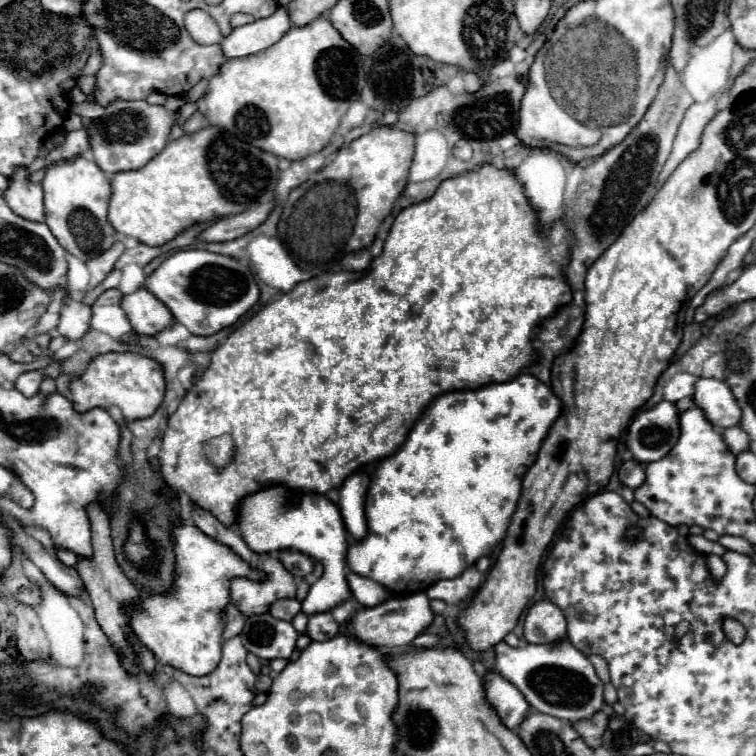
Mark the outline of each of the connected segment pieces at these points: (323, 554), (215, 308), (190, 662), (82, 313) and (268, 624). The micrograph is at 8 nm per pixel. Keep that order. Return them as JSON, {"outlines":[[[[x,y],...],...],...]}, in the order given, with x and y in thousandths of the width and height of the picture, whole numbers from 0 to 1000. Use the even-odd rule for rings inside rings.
{"outlines":[[[[373,643],[344,648],[320,661],[315,677],[315,701],[320,704],[325,720],[341,733],[389,725],[410,738],[418,738],[429,749],[429,762],[410,775],[407,788],[399,796],[399,810],[405,815],[434,810],[463,791],[466,783],[458,775],[460,704],[447,669],[442,669],[431,656],[405,653],[392,669],[381,661],[381,651]]],[[[275,331],[233,333],[193,368],[193,378],[225,407],[233,426],[246,431],[259,444],[280,444],[294,434],[307,431],[344,394],[336,360],[325,347]]],[[[238,696],[230,701],[233,728],[233,767],[230,780],[220,788],[188,786],[185,807],[169,807],[172,828],[185,849],[206,868],[212,878],[259,892],[278,892],[291,873],[296,802],[304,796],[304,767],[310,762],[347,765],[302,722],[283,717],[259,696]],[[267,772],[267,775],[262,775]],[[280,817],[280,828],[278,828]]],[[[87,392],[85,407],[79,413],[79,429],[77,429],[77,442],[87,450],[103,450],[108,447],[116,434],[119,434],[119,418],[122,410],[119,405],[108,399],[98,399]]],[[[344,812],[325,820],[317,844],[328,862],[339,865],[347,873],[360,873],[386,868],[392,860],[394,836],[384,823],[365,820],[357,812]]]]}

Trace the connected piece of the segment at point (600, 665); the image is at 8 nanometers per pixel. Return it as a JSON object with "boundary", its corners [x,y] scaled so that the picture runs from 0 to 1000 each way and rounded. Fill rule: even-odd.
{"boundary":[[[778,868],[778,873],[786,878],[794,899],[796,899],[796,902],[804,902],[804,899],[807,899],[807,894],[804,894],[804,878],[802,878],[794,868]]]}

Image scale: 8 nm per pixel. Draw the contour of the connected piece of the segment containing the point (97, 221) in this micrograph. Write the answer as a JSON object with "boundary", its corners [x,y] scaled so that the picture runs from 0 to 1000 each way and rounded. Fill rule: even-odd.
{"boundary":[[[103,206],[98,214],[69,220],[56,238],[56,249],[63,302],[87,333],[106,344],[122,344],[156,317],[153,304],[140,288],[148,254],[146,235],[130,222],[130,217],[124,217],[124,212],[116,206]]]}

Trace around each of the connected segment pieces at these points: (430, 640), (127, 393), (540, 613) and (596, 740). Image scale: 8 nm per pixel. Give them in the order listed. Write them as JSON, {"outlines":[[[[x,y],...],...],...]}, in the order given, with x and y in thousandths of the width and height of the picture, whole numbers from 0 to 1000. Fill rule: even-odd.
{"outlines":[[[[556,839],[556,841],[548,844],[545,852],[548,852],[550,857],[574,857],[574,854],[579,852],[579,847],[582,847],[582,844],[574,841],[574,839]]],[[[180,466],[132,468],[93,508],[93,529],[101,545],[111,548],[122,540],[143,542],[146,537],[153,537],[161,542],[161,553],[167,558],[201,550],[206,540],[214,534],[217,519],[220,519],[220,505],[214,497],[214,484],[206,476],[198,476],[196,471]]],[[[728,794],[709,796],[693,823],[693,844],[701,852],[738,852],[738,847],[749,847],[749,817],[735,799]]],[[[791,942],[780,952],[762,955],[759,963],[780,989],[794,989],[796,987],[796,968],[802,968],[802,958],[804,958],[804,947],[799,942]]]]}

